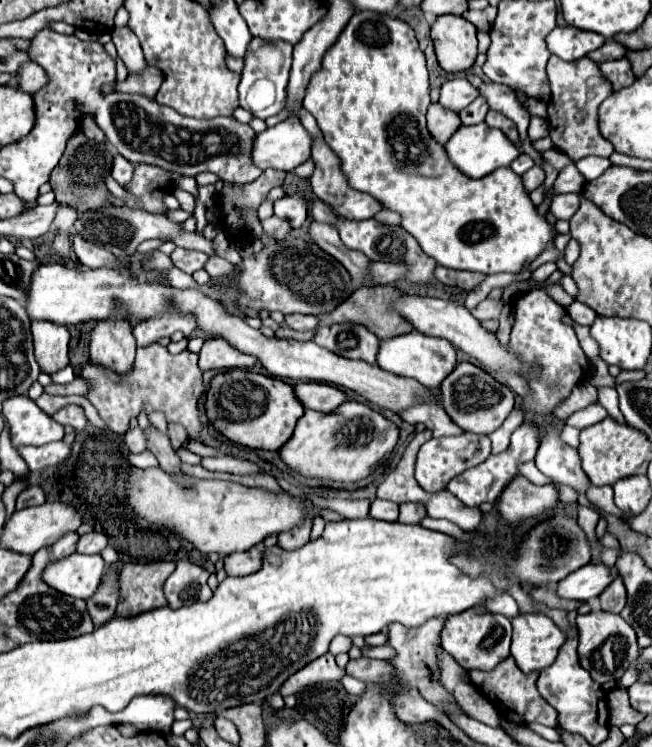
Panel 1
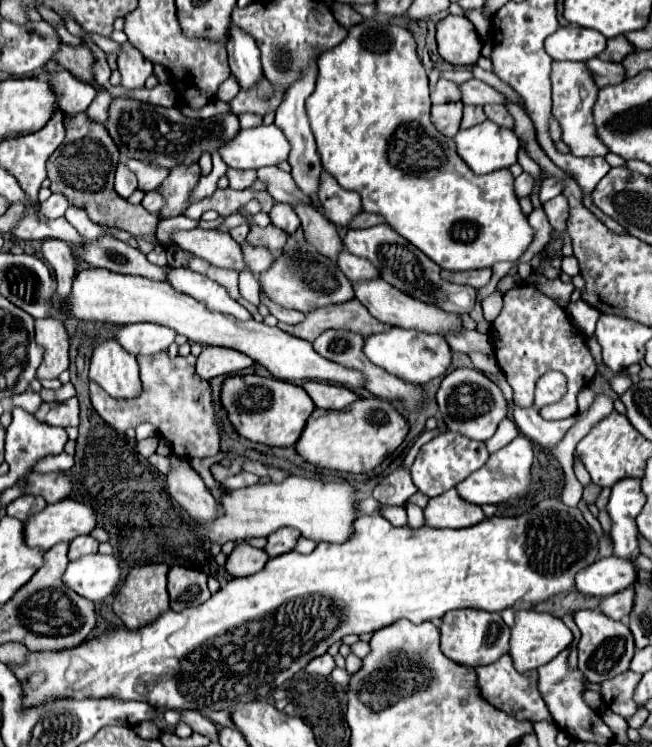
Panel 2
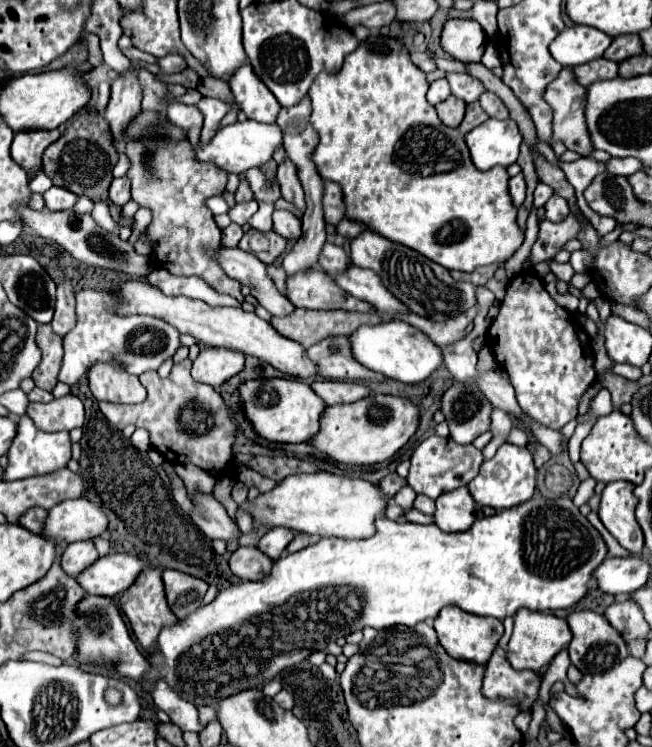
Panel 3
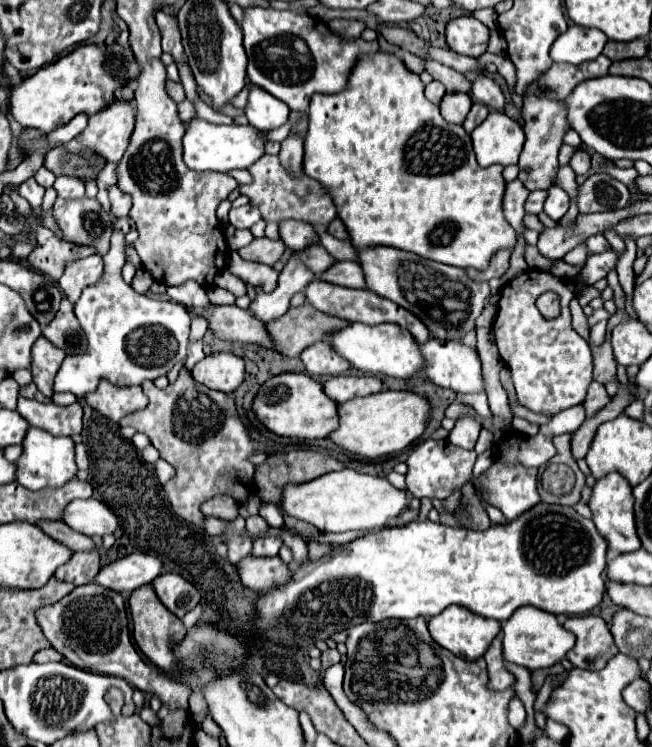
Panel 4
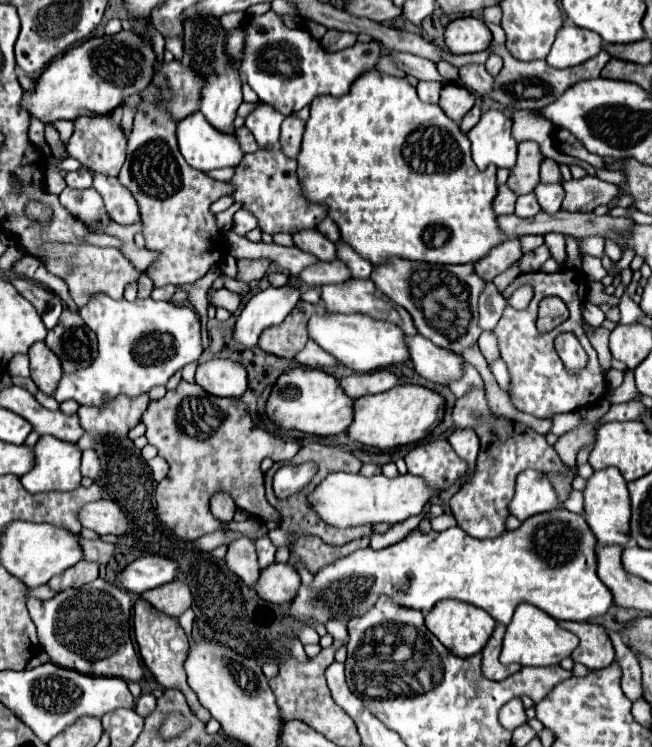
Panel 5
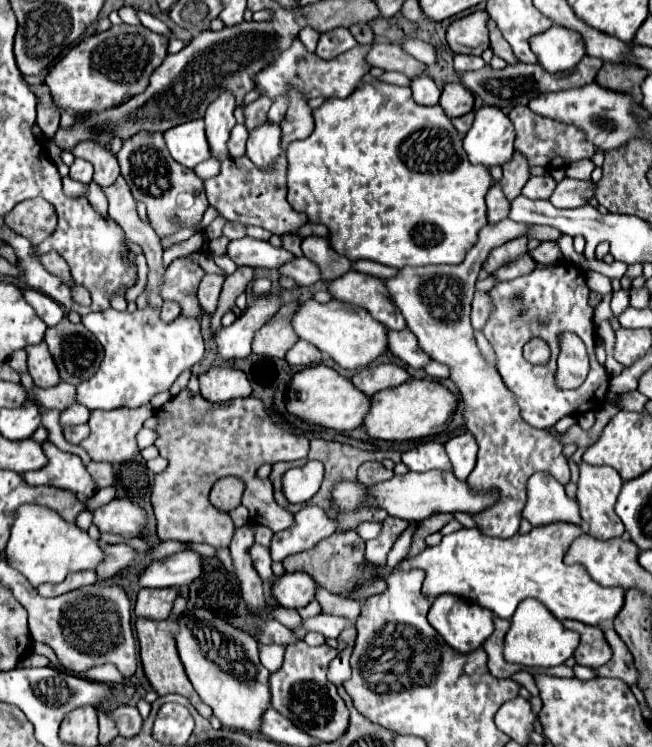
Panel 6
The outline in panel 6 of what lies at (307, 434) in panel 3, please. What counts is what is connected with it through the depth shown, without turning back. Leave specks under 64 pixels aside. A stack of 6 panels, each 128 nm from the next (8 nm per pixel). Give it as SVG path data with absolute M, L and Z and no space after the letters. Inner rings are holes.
M324 364L296 372L286 386L286 410L296 418L304 420L306 424L332 428L338 432L354 430L362 424L368 408L370 408L370 398L358 388L354 388L348 378L340 376L336 370Z

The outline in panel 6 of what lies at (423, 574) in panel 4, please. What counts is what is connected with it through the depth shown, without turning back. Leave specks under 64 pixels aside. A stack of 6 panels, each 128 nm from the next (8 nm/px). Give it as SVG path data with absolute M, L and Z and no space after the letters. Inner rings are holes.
M546 524L544 528L532 528L530 534L516 534L502 540L484 536L478 528L462 528L442 536L440 544L428 546L418 556L406 556L394 568L378 568L364 562L362 576L356 580L352 590L360 588L368 580L390 576L394 570L418 568L426 572L422 592L430 600L440 594L452 594L492 610L498 618L510 620L522 600L534 598L558 620L570 618L596 626L602 620L614 620L618 616L624 604L624 590L600 586L588 576L586 568L580 568L580 564L568 566L562 562L572 540L576 540L582 532L582 526L574 524Z

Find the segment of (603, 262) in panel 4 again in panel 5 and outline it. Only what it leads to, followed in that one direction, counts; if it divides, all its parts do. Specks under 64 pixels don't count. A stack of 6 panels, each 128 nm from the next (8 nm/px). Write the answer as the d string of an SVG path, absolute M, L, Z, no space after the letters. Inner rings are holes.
M589 236L581 238L579 244L580 252L588 252L588 254L601 257L604 254L604 243L605 239L598 236Z

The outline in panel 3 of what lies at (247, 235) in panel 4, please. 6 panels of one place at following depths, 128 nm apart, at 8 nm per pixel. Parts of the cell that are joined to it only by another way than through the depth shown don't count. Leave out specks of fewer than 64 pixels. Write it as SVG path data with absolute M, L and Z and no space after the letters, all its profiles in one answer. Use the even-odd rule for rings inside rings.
M230 224L230 226L226 226L224 230L222 230L222 244L224 246L238 246L238 242L240 242L240 238L242 238L242 228L238 226L238 224Z

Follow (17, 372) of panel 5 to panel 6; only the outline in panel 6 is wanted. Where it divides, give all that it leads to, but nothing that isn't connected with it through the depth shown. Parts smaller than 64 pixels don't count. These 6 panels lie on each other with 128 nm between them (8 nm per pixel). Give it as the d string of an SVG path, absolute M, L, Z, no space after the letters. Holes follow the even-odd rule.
M16 350L16 352L8 358L8 364L10 364L18 374L26 372L26 352L24 352L24 350Z

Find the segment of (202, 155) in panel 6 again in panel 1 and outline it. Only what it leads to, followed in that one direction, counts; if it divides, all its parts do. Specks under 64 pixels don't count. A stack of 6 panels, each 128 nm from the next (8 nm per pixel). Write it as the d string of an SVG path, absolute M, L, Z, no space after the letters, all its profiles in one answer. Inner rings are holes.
M296 116L260 132L252 150L252 158L258 168L276 168L284 172L290 172L310 160L310 154L312 136Z

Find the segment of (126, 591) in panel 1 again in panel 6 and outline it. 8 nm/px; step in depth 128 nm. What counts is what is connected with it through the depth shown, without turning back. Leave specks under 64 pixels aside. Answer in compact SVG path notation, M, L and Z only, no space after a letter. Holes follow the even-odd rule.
M138 618L136 620L136 634L138 634L138 642L140 642L140 658L142 658L142 666L144 666L144 672L146 672L146 678L150 680L152 688L164 696L164 694L182 694L186 696L192 706L204 716L204 718L210 718L212 716L212 708L208 708L194 692L186 672L184 672L184 666L180 664L180 658L176 656L176 620L148 620L148 618Z

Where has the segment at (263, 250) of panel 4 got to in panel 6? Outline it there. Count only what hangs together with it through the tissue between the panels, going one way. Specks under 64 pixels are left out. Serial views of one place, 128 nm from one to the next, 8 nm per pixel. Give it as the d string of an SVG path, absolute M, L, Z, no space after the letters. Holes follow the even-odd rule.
M240 266L234 274L226 276L224 288L220 292L220 300L218 300L218 310L212 316L212 330L220 328L220 318L224 312L228 312L234 306L234 300L238 294L242 294L254 280L254 268L244 268Z

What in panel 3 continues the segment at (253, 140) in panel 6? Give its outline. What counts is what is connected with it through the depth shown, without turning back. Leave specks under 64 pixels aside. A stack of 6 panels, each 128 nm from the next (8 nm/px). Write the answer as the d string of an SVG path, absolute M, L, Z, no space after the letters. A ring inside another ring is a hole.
M244 62L244 68L240 68L236 76L232 76L230 90L248 118L266 124L276 122L276 116L282 106L266 88L266 84L254 74L250 62Z

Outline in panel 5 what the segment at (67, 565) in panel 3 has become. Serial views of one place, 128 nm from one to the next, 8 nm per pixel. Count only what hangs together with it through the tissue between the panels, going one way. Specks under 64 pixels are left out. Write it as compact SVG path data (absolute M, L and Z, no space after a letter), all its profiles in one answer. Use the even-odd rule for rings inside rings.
M82 560L80 564L74 564L72 568L64 570L60 576L54 576L48 582L48 586L62 592L62 590L68 590L68 588L80 588L84 584L90 584L96 578L98 578L98 564Z

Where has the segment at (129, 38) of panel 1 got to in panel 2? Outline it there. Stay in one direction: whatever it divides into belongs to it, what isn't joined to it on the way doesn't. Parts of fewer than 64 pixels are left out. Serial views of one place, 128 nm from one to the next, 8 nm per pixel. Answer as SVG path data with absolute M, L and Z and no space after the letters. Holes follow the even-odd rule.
M126 40L118 52L118 70L124 88L144 88L146 78L152 74L152 62Z

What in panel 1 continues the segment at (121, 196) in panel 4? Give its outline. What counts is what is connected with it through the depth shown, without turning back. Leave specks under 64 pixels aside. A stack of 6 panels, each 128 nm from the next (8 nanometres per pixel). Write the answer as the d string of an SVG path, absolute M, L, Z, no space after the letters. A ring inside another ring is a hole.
M114 154L114 160L112 160L112 178L120 184L120 186L126 186L130 180L132 180L132 164L128 160L124 160L124 156L120 154Z

